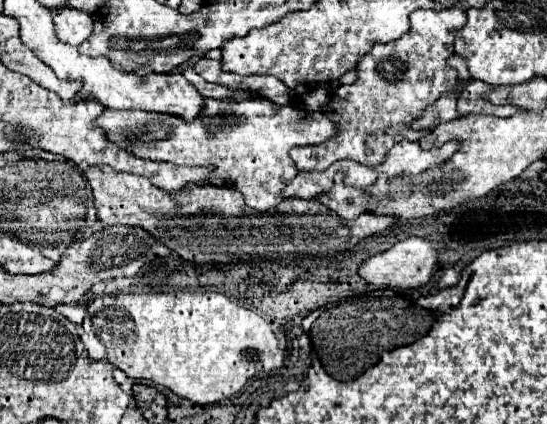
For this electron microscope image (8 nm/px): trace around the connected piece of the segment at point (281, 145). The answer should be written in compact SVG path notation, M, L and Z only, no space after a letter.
M206 98L202 114L194 122L184 122L170 114L106 108L94 124L104 130L112 144L138 158L214 166L210 184L238 190L246 204L260 212L280 204L284 188L296 176L296 165L288 154L290 148L320 144L338 132L322 112L306 114L306 110L284 106L274 114L274 104L266 98L252 98L250 102L218 102Z

